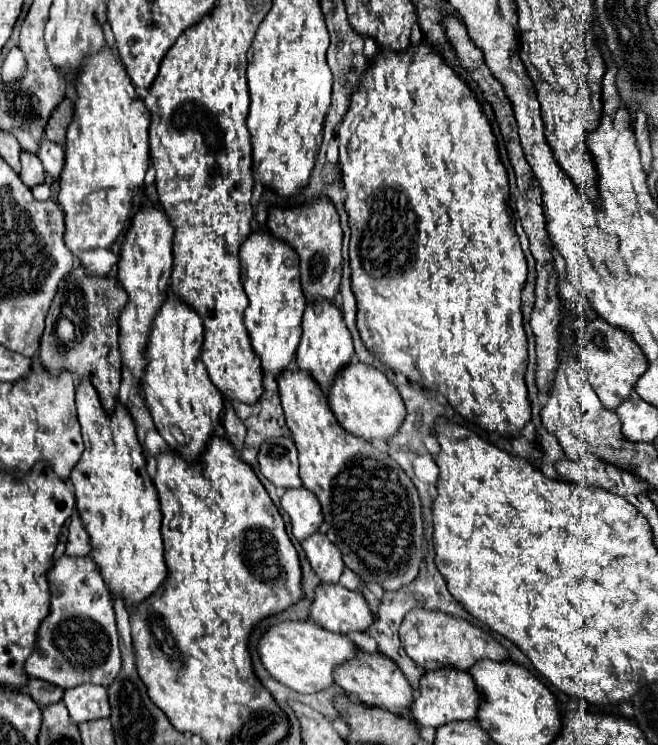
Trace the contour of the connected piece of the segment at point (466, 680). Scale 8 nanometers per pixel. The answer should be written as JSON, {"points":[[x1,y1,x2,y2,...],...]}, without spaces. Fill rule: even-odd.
{"points":[[437,668,421,676,419,696,411,704,411,714,421,726,439,728,441,724,449,724,455,720,475,720,477,708,479,708,479,692,477,686,473,684,471,674,457,668]]}

